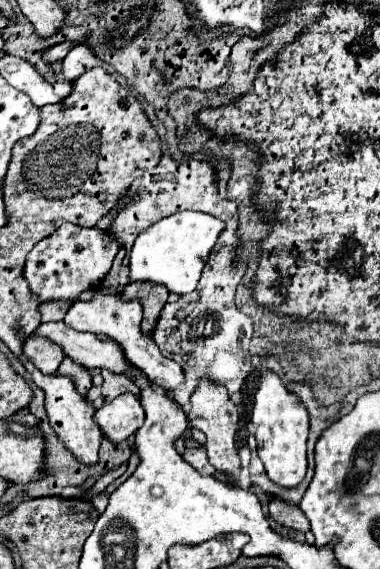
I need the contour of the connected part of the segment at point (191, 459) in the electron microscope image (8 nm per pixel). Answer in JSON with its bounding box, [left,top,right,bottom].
[184,446,216,476]

